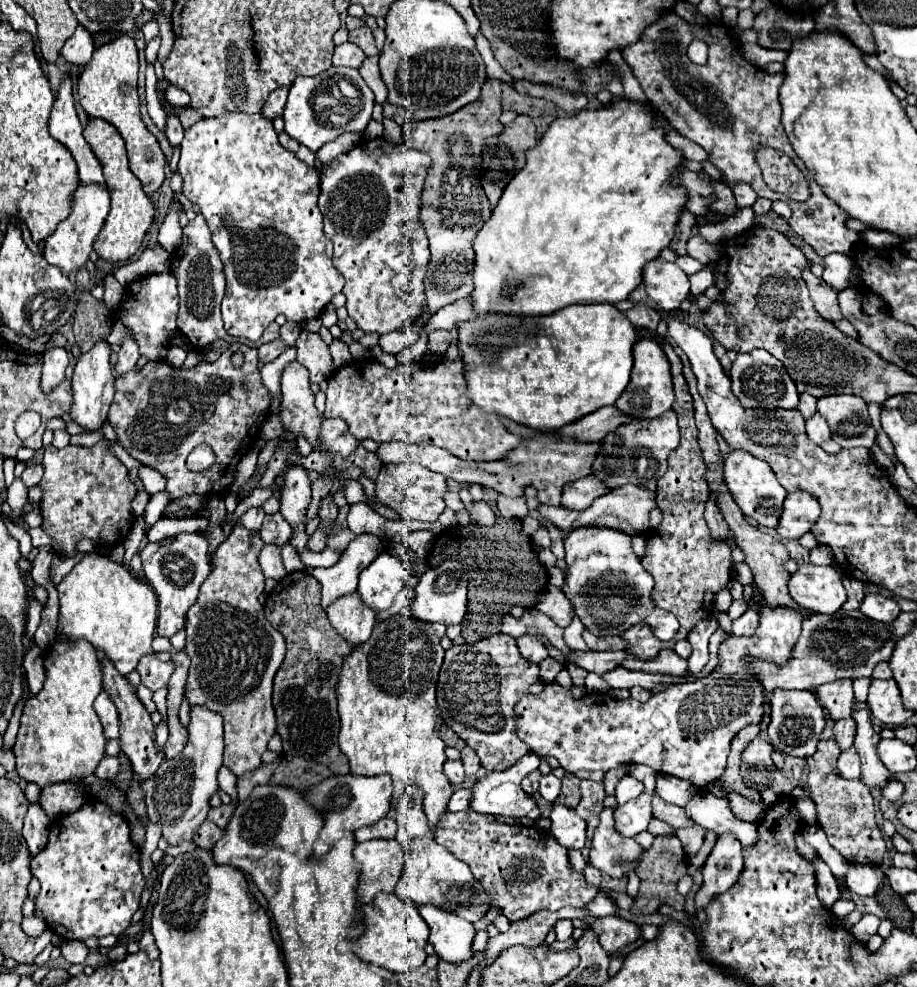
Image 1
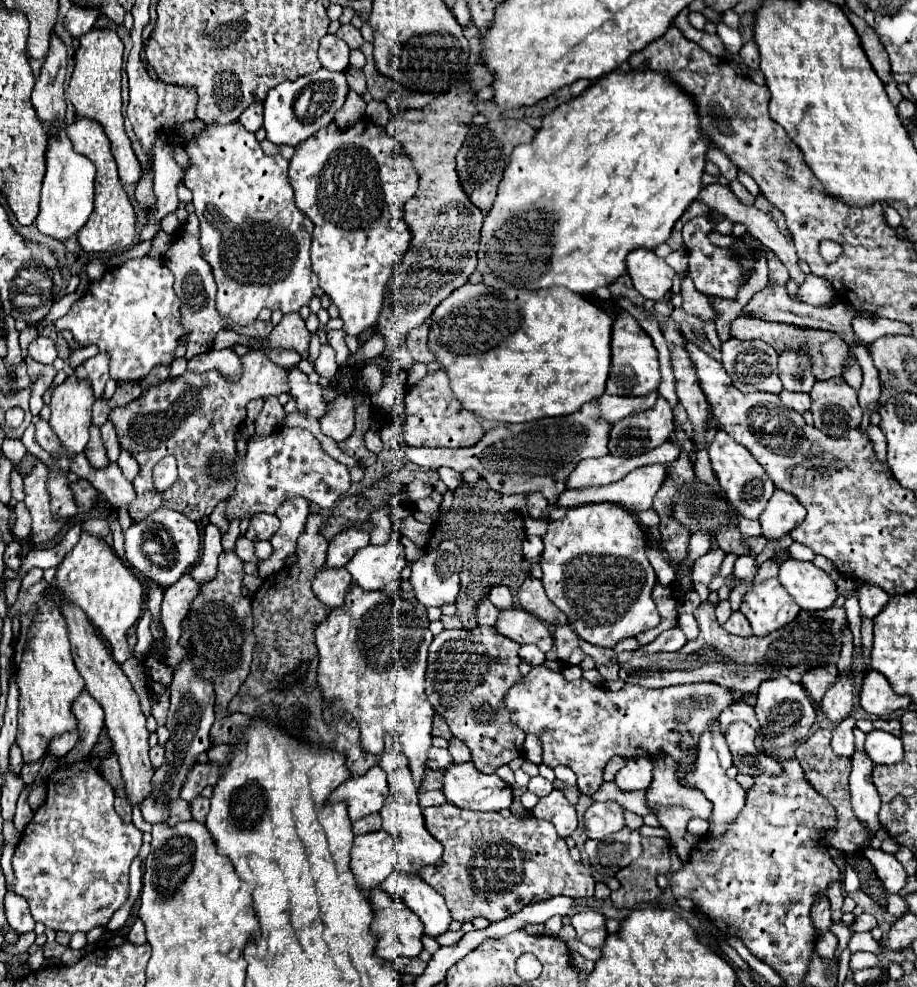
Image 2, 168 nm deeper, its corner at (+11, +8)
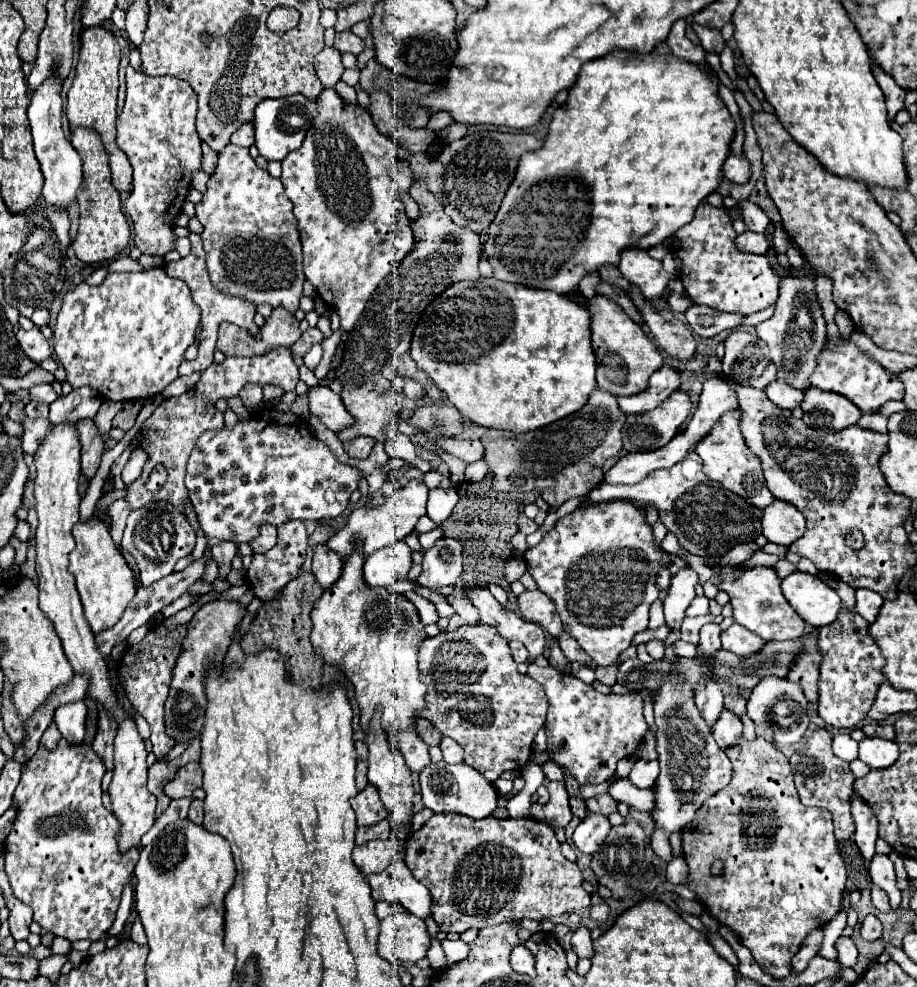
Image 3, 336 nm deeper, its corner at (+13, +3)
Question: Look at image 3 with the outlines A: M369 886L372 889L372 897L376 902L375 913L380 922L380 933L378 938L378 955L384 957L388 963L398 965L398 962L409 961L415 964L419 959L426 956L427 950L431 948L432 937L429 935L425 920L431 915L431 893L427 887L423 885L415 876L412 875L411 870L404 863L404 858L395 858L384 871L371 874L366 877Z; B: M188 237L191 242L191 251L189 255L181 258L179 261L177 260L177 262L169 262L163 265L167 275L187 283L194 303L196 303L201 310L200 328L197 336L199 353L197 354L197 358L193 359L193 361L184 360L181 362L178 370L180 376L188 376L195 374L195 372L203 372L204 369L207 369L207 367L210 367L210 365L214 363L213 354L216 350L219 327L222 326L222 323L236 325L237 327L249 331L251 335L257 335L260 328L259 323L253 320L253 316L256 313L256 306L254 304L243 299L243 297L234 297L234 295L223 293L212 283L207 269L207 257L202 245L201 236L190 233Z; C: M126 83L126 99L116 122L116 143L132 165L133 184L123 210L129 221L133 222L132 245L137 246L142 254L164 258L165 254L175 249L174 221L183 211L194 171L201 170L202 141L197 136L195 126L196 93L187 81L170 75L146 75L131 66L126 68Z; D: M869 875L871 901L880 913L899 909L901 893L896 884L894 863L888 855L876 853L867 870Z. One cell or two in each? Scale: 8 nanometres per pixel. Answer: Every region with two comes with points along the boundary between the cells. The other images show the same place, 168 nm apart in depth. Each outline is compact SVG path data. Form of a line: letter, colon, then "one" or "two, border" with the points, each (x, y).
A: two, border (376, 902), (387, 901), (401, 904), (411, 913), (424, 920)
B: one
C: one
D: two, border (871, 884), (874, 883), (886, 894), (888, 905), (892, 909)

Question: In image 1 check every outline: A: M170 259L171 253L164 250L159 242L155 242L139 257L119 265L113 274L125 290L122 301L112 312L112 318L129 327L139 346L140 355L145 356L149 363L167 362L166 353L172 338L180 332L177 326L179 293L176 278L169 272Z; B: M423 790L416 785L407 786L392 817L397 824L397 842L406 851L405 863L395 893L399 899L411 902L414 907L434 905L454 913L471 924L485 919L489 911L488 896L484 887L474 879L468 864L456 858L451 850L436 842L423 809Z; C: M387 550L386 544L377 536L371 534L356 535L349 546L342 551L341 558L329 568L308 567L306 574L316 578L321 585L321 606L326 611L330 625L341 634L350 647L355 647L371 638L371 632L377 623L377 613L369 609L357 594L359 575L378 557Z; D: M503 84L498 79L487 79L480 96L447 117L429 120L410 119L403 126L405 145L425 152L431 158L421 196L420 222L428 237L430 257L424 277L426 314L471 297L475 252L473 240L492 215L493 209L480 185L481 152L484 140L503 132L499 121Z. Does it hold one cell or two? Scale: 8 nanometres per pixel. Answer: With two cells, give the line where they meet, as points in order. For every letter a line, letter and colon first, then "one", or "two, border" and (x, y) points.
A: two, border (168, 272), (153, 272), (143, 275), (134, 279), (125, 287)
B: one
C: two, border (356, 592), (352, 591), (338, 596), (327, 609)
D: one

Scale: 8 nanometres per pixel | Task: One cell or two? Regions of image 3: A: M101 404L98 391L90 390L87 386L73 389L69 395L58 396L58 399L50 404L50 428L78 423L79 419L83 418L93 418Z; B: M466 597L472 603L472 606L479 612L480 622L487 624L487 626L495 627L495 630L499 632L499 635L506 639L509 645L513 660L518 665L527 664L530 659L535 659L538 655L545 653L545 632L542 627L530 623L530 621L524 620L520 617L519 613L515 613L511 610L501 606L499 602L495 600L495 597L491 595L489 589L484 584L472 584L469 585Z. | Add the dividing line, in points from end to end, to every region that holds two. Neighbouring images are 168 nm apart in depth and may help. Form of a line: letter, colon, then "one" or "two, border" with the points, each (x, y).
A: one
B: two, border (508, 642), (513, 639), (518, 640), (531, 658)

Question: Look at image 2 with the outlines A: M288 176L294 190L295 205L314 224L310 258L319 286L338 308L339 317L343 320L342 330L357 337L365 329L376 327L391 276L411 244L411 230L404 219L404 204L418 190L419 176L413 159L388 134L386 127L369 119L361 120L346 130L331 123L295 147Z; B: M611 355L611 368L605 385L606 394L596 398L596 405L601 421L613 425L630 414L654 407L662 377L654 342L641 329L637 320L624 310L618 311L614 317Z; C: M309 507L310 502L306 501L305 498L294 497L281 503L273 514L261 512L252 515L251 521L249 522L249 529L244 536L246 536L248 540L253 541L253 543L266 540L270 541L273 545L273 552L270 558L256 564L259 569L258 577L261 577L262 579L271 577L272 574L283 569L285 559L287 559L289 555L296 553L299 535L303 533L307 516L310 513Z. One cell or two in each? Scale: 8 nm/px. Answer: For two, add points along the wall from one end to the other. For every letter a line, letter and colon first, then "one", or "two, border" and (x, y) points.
A: one
B: two, border (656, 392), (643, 396), (606, 394)
C: two, border (274, 512), (279, 521), (279, 526), (270, 538), (270, 541)

